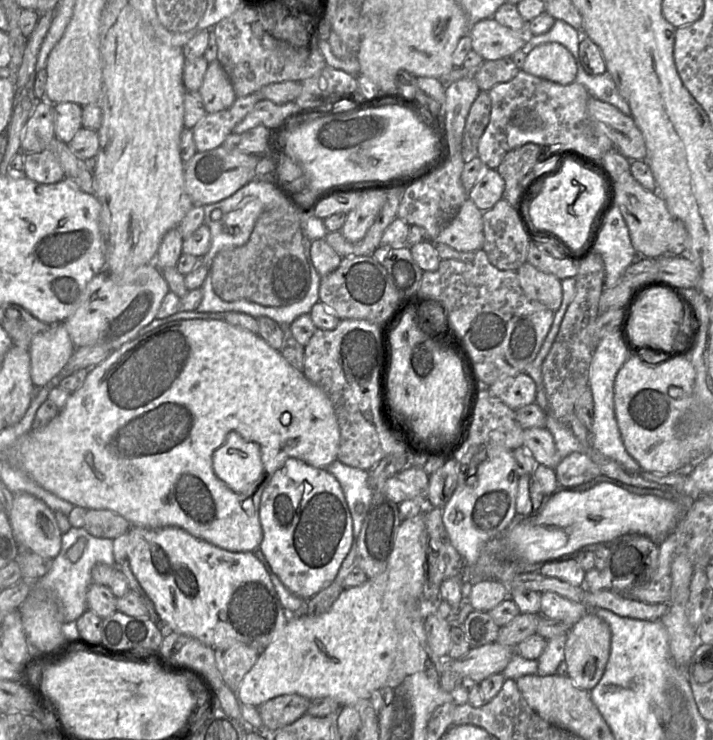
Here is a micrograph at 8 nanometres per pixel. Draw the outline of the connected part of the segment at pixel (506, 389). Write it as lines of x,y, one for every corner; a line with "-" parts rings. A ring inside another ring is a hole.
526,373
500,379
485,388
512,410
535,403
536,400
536,383

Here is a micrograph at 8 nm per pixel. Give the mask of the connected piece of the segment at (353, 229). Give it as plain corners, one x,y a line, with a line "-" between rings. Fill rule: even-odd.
368,191
348,214
340,232
350,242
360,241
371,227
387,199
387,192

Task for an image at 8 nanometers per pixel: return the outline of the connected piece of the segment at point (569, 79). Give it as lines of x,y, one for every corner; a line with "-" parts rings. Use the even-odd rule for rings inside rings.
555,42
533,48
527,54
521,70
561,85
573,83
578,72
573,55

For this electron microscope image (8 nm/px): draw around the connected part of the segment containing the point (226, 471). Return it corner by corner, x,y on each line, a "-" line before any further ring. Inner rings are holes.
231,431
223,444
214,451
212,467
215,475
232,491
246,492
263,472
260,447
254,442
245,440
239,433

